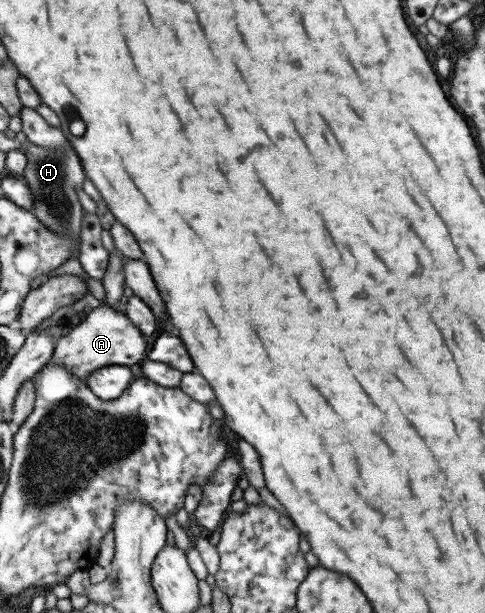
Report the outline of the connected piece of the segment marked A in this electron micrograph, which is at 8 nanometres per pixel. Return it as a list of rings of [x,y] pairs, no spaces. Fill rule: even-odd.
[[[100,304],[86,314],[84,320],[66,335],[56,340],[48,361],[60,363],[78,379],[86,380],[86,377],[96,369],[110,365],[129,367],[138,361],[142,362],[144,355],[146,355],[146,341],[140,329],[137,329],[122,311]]]

